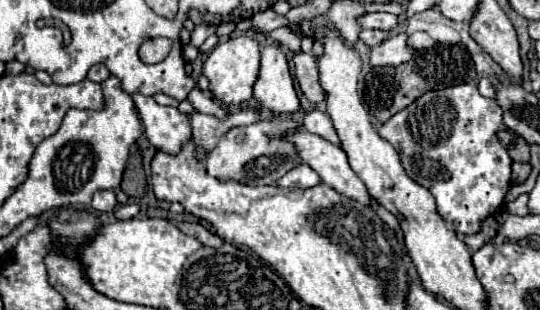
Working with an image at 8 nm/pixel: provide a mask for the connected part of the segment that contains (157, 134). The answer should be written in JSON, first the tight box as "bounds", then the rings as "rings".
{"bounds":[131,92,191,154],"rings":[[[135,92],[131,94],[131,98],[145,126],[149,142],[167,154],[177,154],[181,144],[191,136],[189,118],[173,106],[157,104],[151,96]]]}

